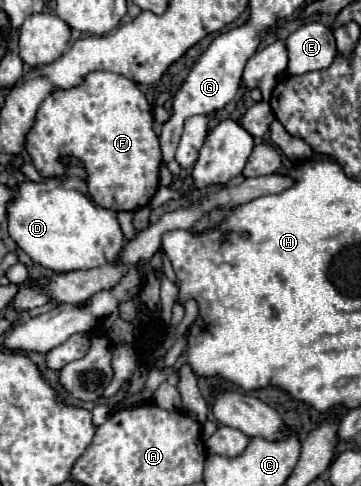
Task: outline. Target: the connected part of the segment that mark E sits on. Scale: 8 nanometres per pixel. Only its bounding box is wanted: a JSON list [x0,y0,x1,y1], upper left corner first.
[286,21,338,75]

